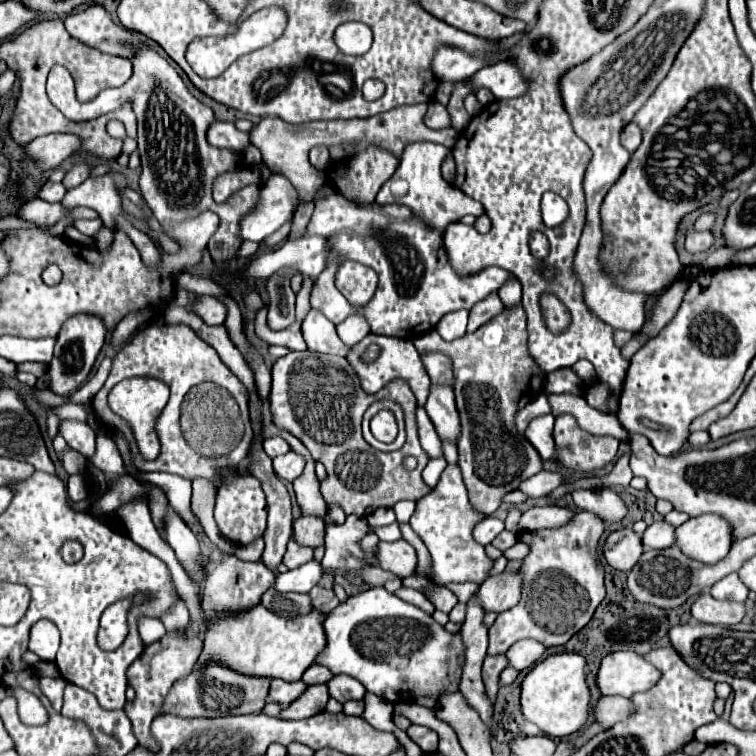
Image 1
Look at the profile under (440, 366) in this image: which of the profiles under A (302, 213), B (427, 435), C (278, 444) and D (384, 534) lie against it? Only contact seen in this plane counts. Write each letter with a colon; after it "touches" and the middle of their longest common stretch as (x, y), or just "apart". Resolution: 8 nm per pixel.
A: apart
B: apart
C: apart
D: apart

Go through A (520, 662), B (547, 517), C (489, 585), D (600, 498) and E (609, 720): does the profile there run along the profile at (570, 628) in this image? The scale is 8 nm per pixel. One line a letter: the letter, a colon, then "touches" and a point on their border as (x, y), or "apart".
A: touches (526, 638)
B: touches (548, 528)
C: touches (520, 596)
D: touches (596, 516)
E: apart

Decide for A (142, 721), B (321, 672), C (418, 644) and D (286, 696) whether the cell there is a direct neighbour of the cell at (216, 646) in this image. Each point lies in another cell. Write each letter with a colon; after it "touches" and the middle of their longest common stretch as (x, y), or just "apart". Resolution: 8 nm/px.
A: touches (200, 652)
B: touches (306, 669)
C: touches (326, 640)
D: touches (285, 679)

